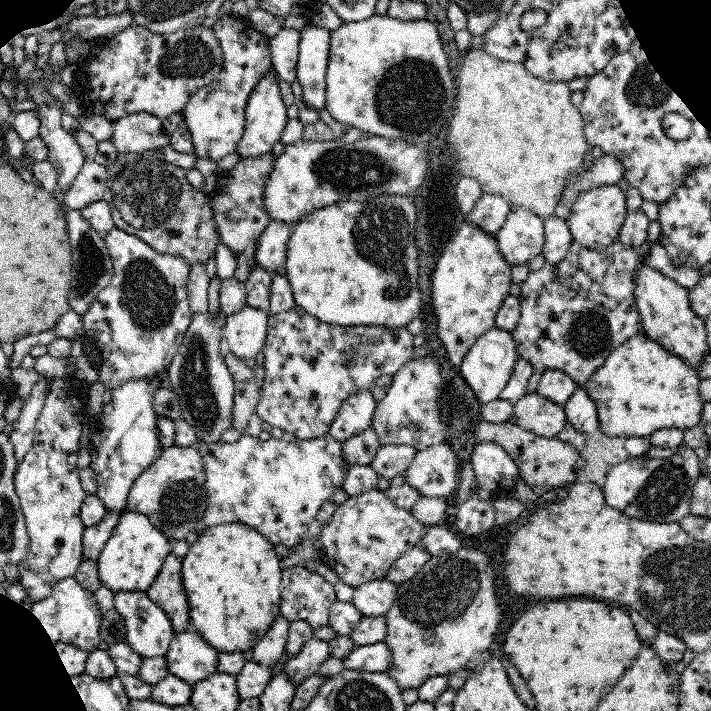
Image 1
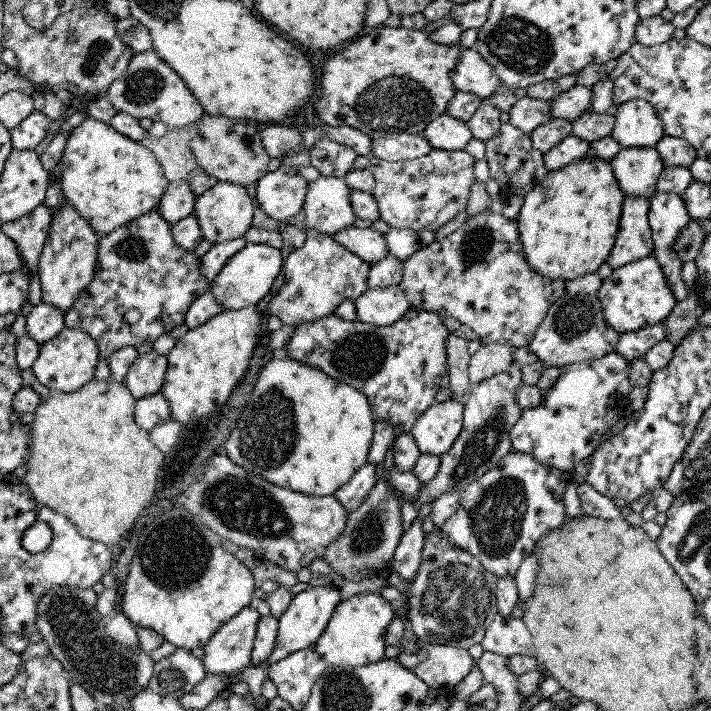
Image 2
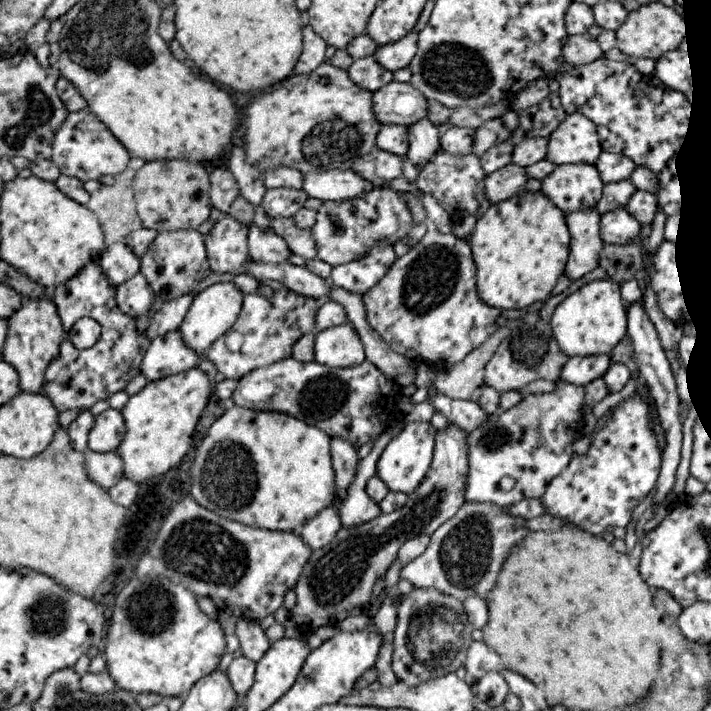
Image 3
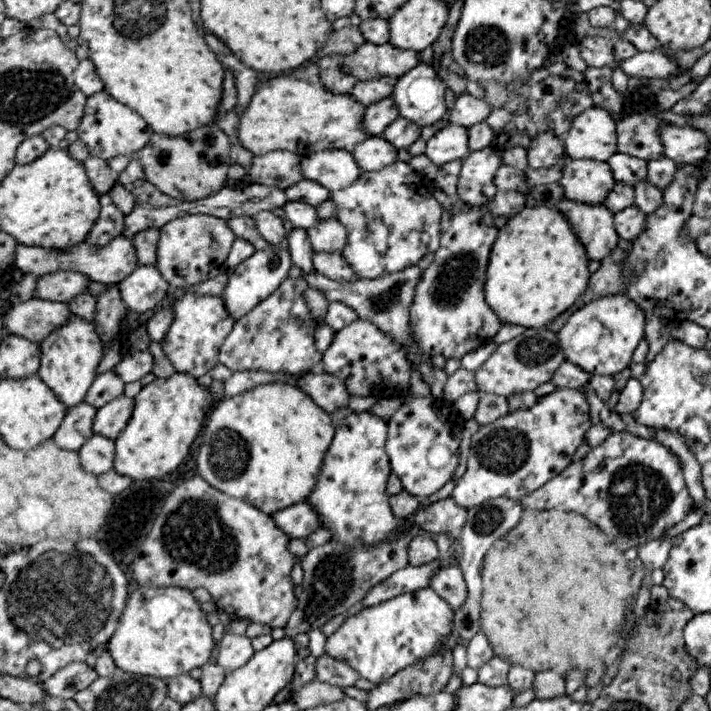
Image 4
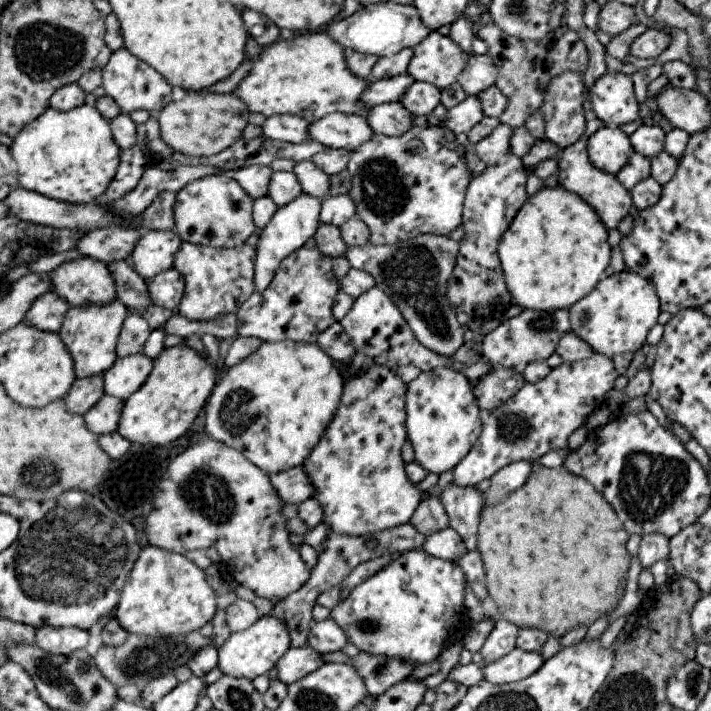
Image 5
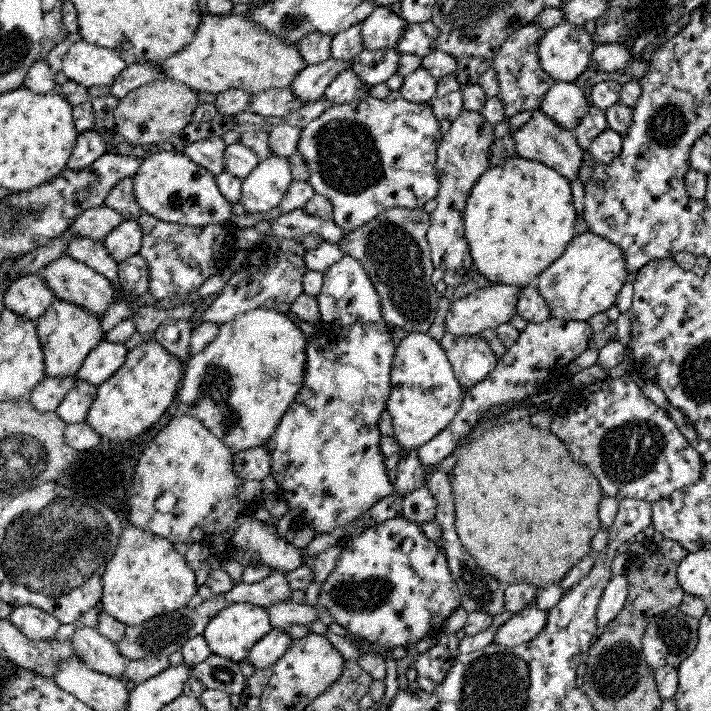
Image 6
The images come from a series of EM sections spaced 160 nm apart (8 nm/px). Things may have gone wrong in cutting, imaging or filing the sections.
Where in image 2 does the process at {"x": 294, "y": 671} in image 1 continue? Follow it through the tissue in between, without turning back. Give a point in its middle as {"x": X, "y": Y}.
{"x": 527, "y": 113}

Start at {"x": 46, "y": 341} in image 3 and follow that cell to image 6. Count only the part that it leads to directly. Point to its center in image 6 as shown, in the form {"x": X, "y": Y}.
{"x": 70, "y": 334}

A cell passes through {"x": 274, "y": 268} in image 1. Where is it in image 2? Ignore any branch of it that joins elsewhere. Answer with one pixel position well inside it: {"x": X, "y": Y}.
{"x": 355, "y": 492}

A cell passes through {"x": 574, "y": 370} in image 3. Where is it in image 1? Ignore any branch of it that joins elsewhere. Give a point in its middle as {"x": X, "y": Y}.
{"x": 96, "y": 536}

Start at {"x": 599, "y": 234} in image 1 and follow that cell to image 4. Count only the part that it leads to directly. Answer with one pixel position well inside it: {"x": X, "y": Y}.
{"x": 26, "y": 413}

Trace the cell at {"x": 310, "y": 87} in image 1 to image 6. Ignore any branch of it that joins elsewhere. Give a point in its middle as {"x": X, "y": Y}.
{"x": 148, "y": 699}

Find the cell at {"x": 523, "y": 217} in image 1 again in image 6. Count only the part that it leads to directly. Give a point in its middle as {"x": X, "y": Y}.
{"x": 110, "y": 357}

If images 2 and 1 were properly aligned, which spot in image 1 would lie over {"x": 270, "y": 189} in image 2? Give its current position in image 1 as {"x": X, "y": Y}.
{"x": 513, "y": 457}

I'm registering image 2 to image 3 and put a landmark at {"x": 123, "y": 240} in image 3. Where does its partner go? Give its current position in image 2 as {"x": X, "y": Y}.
{"x": 173, "y": 184}

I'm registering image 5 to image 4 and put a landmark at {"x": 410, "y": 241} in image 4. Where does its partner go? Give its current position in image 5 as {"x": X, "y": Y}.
{"x": 433, "y": 210}

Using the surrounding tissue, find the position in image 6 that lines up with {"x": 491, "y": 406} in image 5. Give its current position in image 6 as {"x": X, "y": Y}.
{"x": 468, "y": 373}

